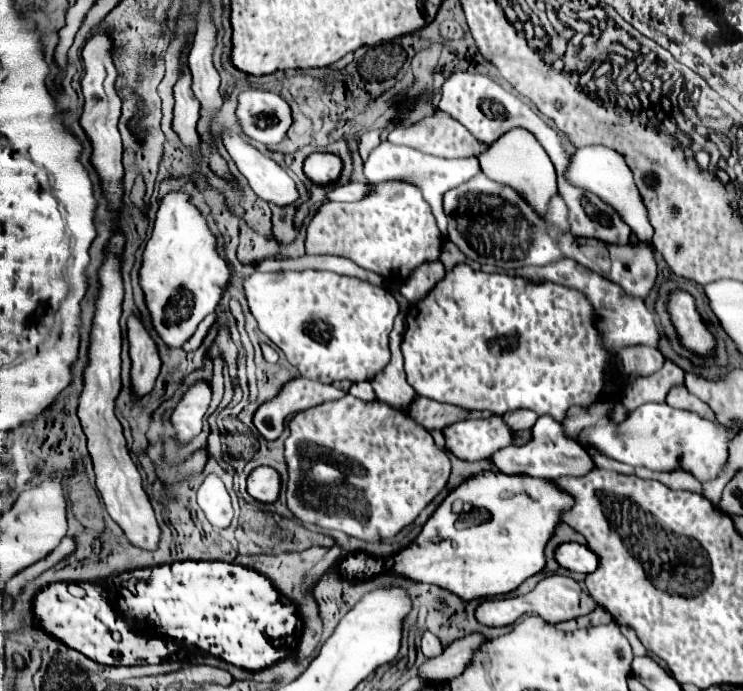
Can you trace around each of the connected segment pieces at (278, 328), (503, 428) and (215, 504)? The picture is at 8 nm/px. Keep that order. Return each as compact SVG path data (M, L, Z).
M311 269L275 273L257 271L249 275L243 285L259 329L283 351L283 355L299 371L299 375L321 383L341 379L349 379L351 383L371 381L389 363L389 333L399 311L399 305L389 289L371 285L369 281L357 277Z
M499 417L461 421L443 429L447 439L447 451L465 461L489 459L495 451L513 445L517 433Z
M207 475L197 491L197 503L209 523L217 529L227 529L233 519L233 507L223 481L217 475Z

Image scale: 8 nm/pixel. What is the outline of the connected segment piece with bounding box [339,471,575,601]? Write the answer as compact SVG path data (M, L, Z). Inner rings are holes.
M485 471L465 479L455 487L423 525L419 537L387 563L363 561L363 557L347 557L339 571L343 577L371 577L375 569L391 569L421 583L431 583L463 601L495 597L515 591L523 581L545 569L545 547L563 523L561 515L573 509L575 499L551 479L535 479L529 475L507 475L501 471ZM485 507L491 513L489 523L457 529L459 515L469 509Z

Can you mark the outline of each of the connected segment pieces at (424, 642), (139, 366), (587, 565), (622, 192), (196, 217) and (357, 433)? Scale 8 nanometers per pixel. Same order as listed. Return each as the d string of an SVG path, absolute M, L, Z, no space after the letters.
M425 631L423 637L421 637L421 651L425 657L435 657L439 653L443 653L443 645L441 645L441 639L435 637L433 633Z
M137 317L129 319L129 357L131 357L131 395L139 399L147 395L159 375L159 355L155 341L143 329Z
M579 543L561 545L557 549L555 557L557 557L561 567L575 571L575 573L589 575L589 573L599 569L599 557L595 553L591 553L591 549L587 549L585 545L579 545Z
M587 145L577 149L571 155L571 161L567 165L565 171L565 179L579 189L591 191L595 193L601 201L605 201L609 207L613 207L619 217L631 227L631 231L641 239L641 241L651 241L653 237L653 227L649 223L649 215L647 215L647 207L643 203L643 197L639 195L639 189L633 181L633 173L627 167L625 159L621 153L617 153L615 149L609 149L605 145Z
M185 193L165 195L163 201L159 203L159 211L157 211L151 239L147 241L145 251L143 251L143 263L139 269L139 283L145 293L145 305L151 313L151 325L169 349L179 349L195 333L197 325L209 313L215 311L227 281L229 281L229 269L227 269L223 257L217 255L215 237L209 233L201 213L189 203L189 197Z
M349 393L293 415L285 441L285 461L289 473L287 507L295 519L315 523L323 529L335 529L367 543L391 539L403 527L411 525L423 507L445 487L451 471L447 453L403 409L395 409L379 399L359 401Z

